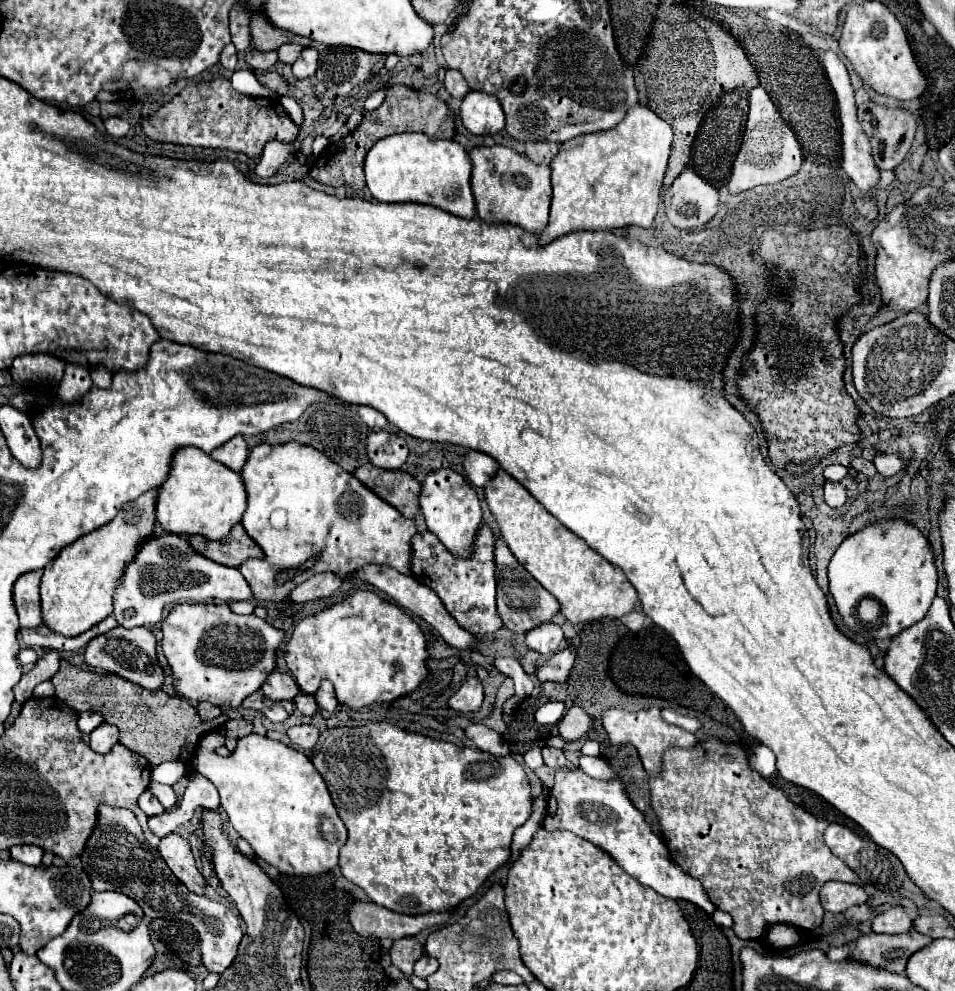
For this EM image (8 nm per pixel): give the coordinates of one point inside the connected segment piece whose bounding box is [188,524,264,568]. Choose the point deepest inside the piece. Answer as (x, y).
(238, 546)

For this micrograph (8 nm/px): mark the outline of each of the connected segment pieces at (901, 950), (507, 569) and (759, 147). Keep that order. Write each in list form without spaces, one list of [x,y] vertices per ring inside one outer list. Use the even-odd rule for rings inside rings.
[[[912,930],[906,934],[862,934],[856,938],[854,948],[850,950],[850,960],[862,962],[874,968],[882,968],[888,972],[904,974],[908,958],[918,952],[920,948],[932,942],[930,936],[922,936],[920,932]]]
[[[500,538],[496,542],[496,576],[498,576],[498,614],[506,628],[518,634],[526,634],[528,630],[536,628],[538,624],[552,622],[554,614],[560,612],[558,600],[546,592],[526,570],[524,566],[514,558],[506,542]]]
[[[756,86],[754,90],[750,90],[750,110],[744,124],[744,142],[734,164],[772,164],[772,182],[780,182],[794,176],[800,170],[802,162],[804,154],[802,146],[796,140],[796,134],[780,118],[770,94],[762,86]]]

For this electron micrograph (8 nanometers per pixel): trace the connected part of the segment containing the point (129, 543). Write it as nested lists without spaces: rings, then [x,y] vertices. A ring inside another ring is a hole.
[[[158,490],[146,492],[146,496],[126,504],[126,508],[122,508],[122,512],[118,512],[118,516],[106,524],[106,528],[98,528],[98,532],[82,536],[82,540],[76,540],[64,548],[44,568],[40,594],[42,616],[48,628],[62,636],[78,636],[112,614],[112,596],[118,580],[124,576],[126,566],[134,562],[138,548],[154,536],[156,498]]]

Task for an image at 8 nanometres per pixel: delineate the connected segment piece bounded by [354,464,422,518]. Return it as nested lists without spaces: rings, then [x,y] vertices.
[[[372,464],[360,466],[354,474],[374,494],[392,504],[406,518],[414,518],[418,514],[418,496],[422,484],[412,474],[402,470],[382,470]]]

